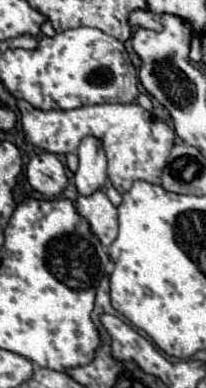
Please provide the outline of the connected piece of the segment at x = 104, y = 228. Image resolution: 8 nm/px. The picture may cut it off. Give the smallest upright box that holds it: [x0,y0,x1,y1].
[76,192,118,246]

